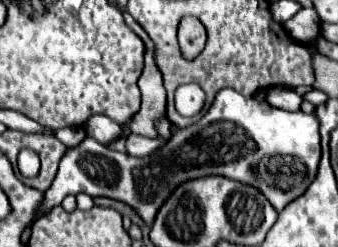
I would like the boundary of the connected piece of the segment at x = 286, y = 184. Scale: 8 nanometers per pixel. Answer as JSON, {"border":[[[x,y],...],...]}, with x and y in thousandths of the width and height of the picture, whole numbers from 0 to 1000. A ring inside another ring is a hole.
{"border":[[[666,356],[642,381],[630,429],[589,494],[518,534],[506,567],[447,632],[399,640],[376,615],[346,615],[269,551],[251,551],[240,583],[198,599],[192,632],[175,648],[169,713],[133,777],[121,866],[180,826],[198,785],[251,777],[263,794],[358,810],[447,907],[476,826],[536,737],[624,704],[766,761],[814,850],[831,858],[932,729],[950,640],[944,575],[944,486],[932,462],[825,445],[790,413],[725,397],[707,372]]]}

